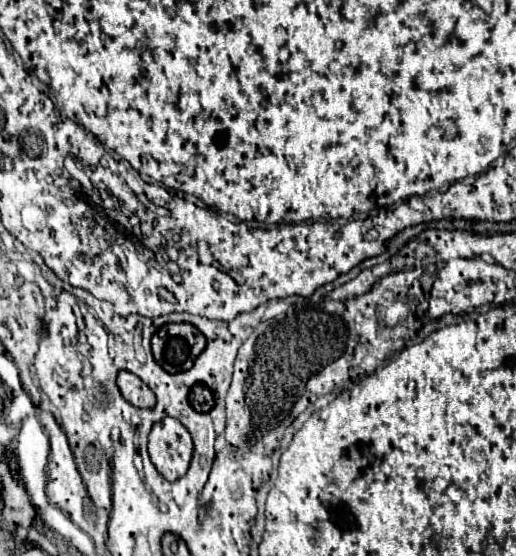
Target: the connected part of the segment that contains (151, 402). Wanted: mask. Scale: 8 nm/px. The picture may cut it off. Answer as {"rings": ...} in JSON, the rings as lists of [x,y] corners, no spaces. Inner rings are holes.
{"rings":[[[132,372],[118,374],[118,388],[120,388],[124,400],[128,400],[136,408],[154,408],[156,406],[154,392]]]}

